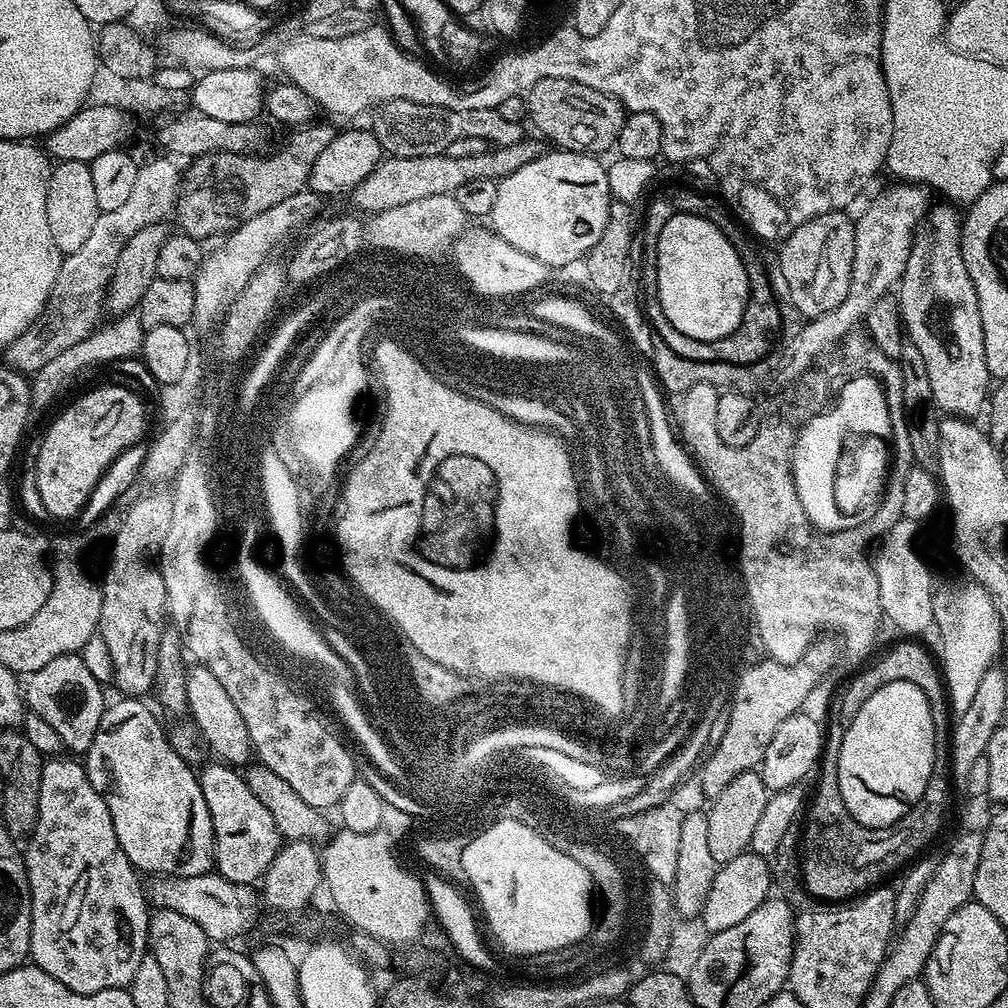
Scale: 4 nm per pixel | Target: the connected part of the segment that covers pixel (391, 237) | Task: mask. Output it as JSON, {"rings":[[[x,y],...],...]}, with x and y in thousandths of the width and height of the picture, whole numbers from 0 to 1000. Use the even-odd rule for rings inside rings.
{"rings":[[[431,192],[431,196],[415,196],[412,200],[393,204],[391,208],[374,210],[366,218],[369,218],[363,222],[366,240],[381,250],[394,250],[397,253],[394,255],[397,256],[436,254],[440,243],[450,241],[461,233],[462,215],[458,204],[454,204],[451,193]]]}

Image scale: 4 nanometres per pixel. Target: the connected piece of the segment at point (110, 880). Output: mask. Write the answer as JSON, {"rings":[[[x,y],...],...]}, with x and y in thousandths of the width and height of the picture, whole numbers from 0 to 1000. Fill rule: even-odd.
{"rings":[[[63,752],[45,753],[42,764],[42,784],[38,792],[38,815],[36,821],[27,830],[28,842],[23,842],[24,862],[28,864],[28,882],[32,892],[32,914],[30,915],[30,952],[36,959],[46,962],[50,970],[58,970],[62,978],[73,982],[77,986],[93,986],[97,982],[109,982],[110,980],[126,981],[131,975],[133,965],[137,962],[137,954],[148,943],[149,930],[147,927],[147,915],[149,912],[149,900],[143,890],[143,881],[139,878],[140,866],[125,851],[121,839],[117,835],[117,827],[113,823],[113,815],[109,812],[109,804],[105,800],[103,790],[93,780],[87,771],[87,763],[78,753],[62,754]]]}

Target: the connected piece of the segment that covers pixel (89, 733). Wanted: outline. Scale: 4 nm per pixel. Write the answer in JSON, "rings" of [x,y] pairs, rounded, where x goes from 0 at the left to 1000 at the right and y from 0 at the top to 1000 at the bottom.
{"rings":[[[77,649],[54,653],[52,657],[48,657],[46,661],[29,670],[26,675],[27,701],[54,720],[55,727],[61,732],[63,741],[67,746],[71,745],[68,746],[71,748],[85,748],[89,744],[89,740],[93,736],[93,728],[97,728],[97,720],[101,716],[101,708],[105,701],[103,687],[104,684],[93,673],[93,669],[89,669],[89,665],[85,665],[85,657],[81,657],[81,653]]]}

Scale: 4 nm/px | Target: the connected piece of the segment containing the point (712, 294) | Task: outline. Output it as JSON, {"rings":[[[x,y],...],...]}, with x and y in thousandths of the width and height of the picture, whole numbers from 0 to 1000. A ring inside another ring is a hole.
{"rings":[[[674,209],[653,235],[652,284],[666,322],[690,336],[715,336],[730,328],[742,298],[740,268],[720,232],[700,216]]]}

